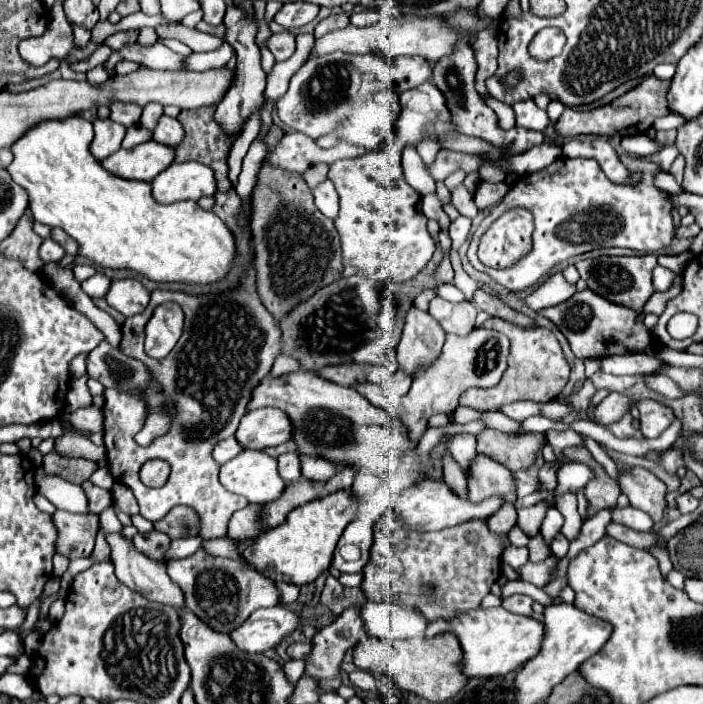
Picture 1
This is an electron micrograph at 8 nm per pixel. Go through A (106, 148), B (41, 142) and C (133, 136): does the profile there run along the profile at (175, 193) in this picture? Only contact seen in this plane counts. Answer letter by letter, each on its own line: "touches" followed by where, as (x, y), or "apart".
A: apart
B: touches (168, 203)
C: apart

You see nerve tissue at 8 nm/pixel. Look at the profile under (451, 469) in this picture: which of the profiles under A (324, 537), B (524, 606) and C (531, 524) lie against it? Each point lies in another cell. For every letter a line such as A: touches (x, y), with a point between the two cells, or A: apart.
A: apart
B: apart
C: apart

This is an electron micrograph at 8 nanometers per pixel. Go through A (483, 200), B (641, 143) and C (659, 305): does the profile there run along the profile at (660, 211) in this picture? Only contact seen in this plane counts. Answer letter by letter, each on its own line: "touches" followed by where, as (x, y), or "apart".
A: touches (501, 199)
B: touches (634, 156)
C: apart

